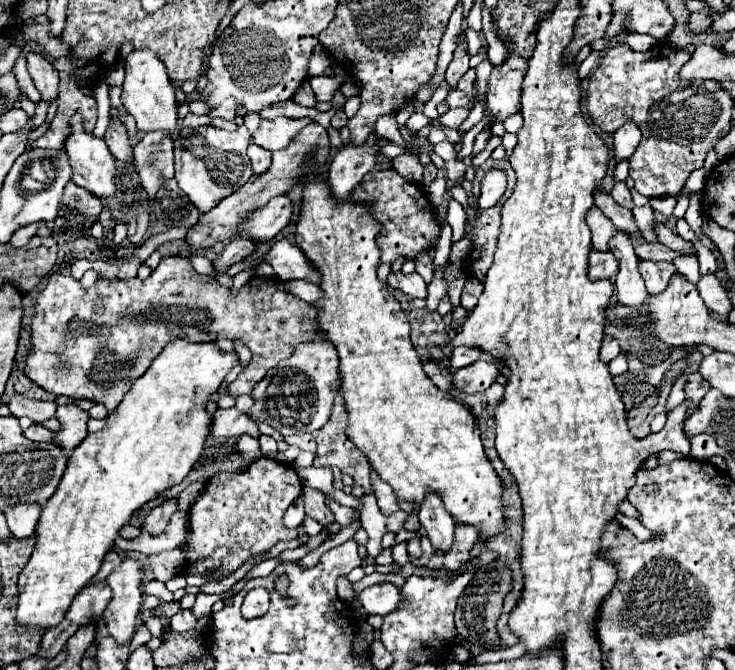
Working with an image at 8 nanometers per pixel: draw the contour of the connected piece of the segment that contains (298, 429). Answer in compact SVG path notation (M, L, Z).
M317 341L297 345L295 353L289 359L267 371L267 375L255 385L255 389L251 391L255 403L247 415L255 423L271 425L281 435L313 433L321 429L331 415L339 379L339 357L333 343Z

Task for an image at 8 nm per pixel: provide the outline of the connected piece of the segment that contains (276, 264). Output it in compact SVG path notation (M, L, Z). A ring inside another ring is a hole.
M287 239L273 243L269 253L263 257L263 263L269 263L281 281L311 279L313 283L319 283L317 269L313 269L313 265L305 259L303 251L299 251L299 247L295 247Z

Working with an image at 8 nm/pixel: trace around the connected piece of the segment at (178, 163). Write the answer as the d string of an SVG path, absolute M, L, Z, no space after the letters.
M203 125L203 127L195 127L195 129L181 127L177 131L177 137L175 137L175 179L179 183L179 189L191 199L193 205L197 205L197 209L201 213L211 211L221 199L235 193L253 175L251 161L247 157L247 147L249 145L251 145L251 133L247 131L245 125L239 125L233 133L217 129L213 125Z

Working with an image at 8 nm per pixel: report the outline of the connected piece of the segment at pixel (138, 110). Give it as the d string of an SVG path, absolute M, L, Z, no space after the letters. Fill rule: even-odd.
M133 51L125 59L125 83L123 83L123 95L121 95L123 107L135 117L139 131L173 131L177 127L177 101L175 91L169 81L165 65L159 61L159 57L149 51Z

